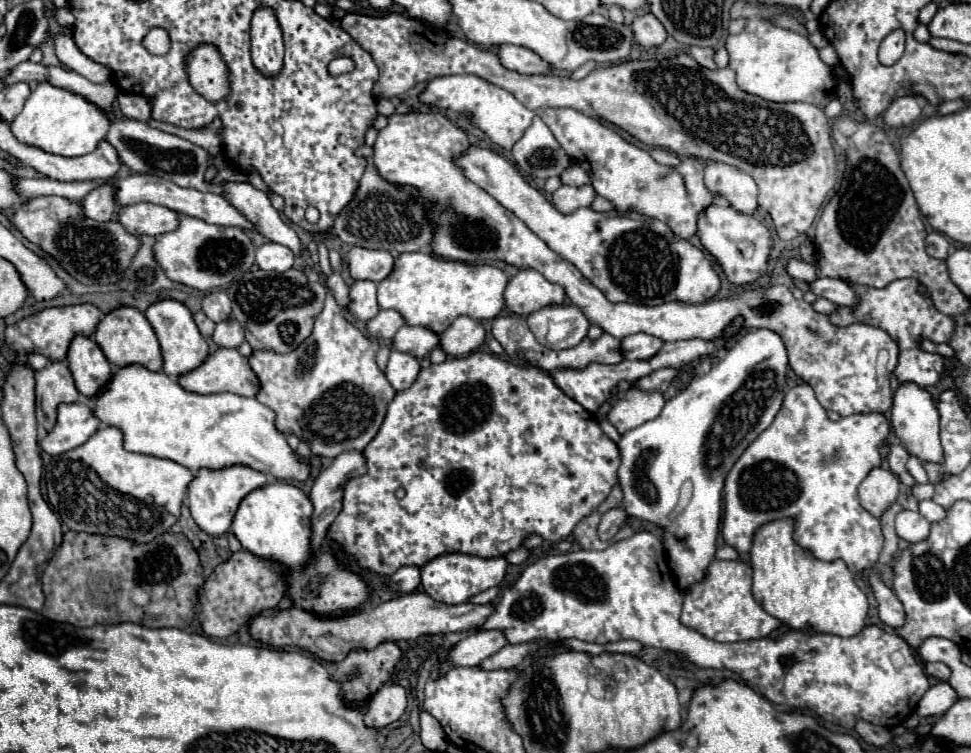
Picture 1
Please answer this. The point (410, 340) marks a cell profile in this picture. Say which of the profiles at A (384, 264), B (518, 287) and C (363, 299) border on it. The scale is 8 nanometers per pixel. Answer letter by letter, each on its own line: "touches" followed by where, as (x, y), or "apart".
A: apart
B: apart
C: apart

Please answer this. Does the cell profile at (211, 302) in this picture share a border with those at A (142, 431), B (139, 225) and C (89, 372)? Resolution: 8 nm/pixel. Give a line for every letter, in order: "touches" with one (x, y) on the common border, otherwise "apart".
A: apart
B: apart
C: apart

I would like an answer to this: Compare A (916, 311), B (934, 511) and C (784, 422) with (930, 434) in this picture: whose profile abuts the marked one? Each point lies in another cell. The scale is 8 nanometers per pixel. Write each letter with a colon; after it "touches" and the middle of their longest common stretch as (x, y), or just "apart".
A: touches (914, 383)
B: apart
C: touches (891, 428)

